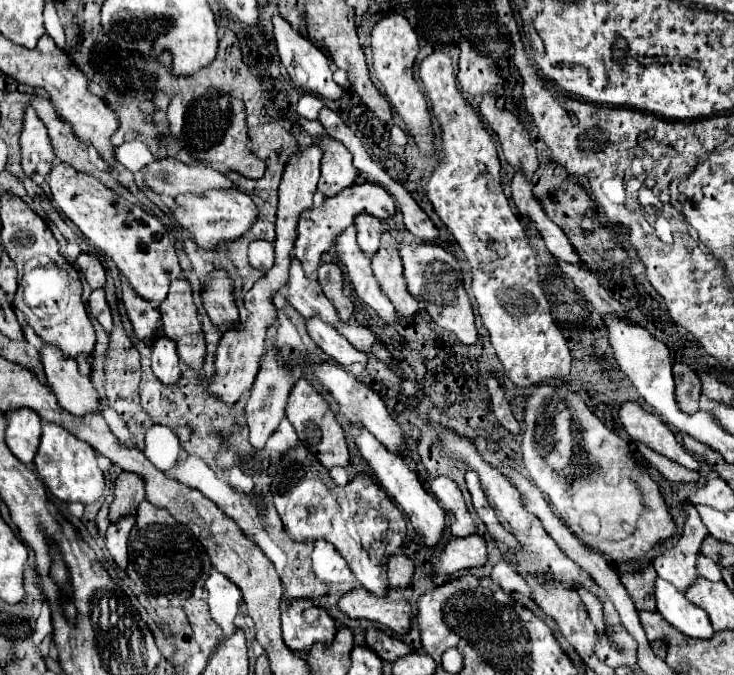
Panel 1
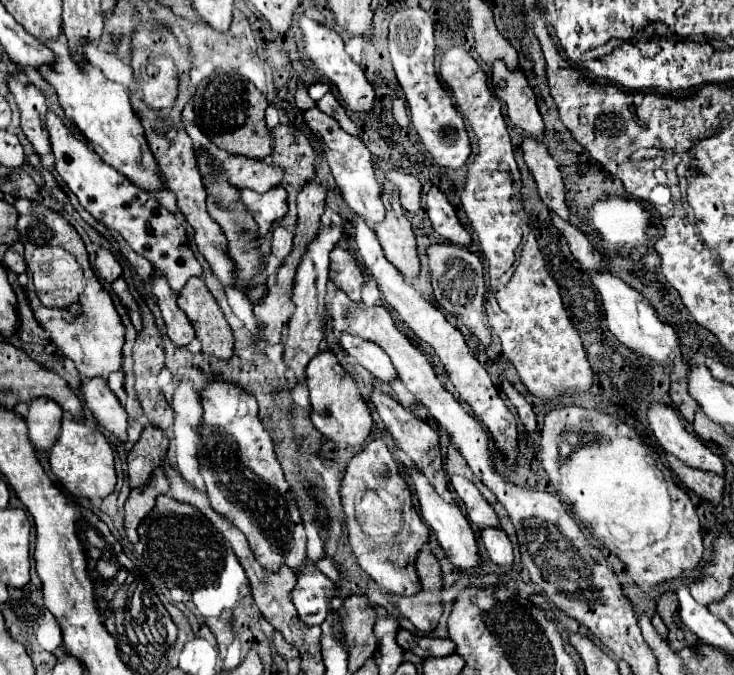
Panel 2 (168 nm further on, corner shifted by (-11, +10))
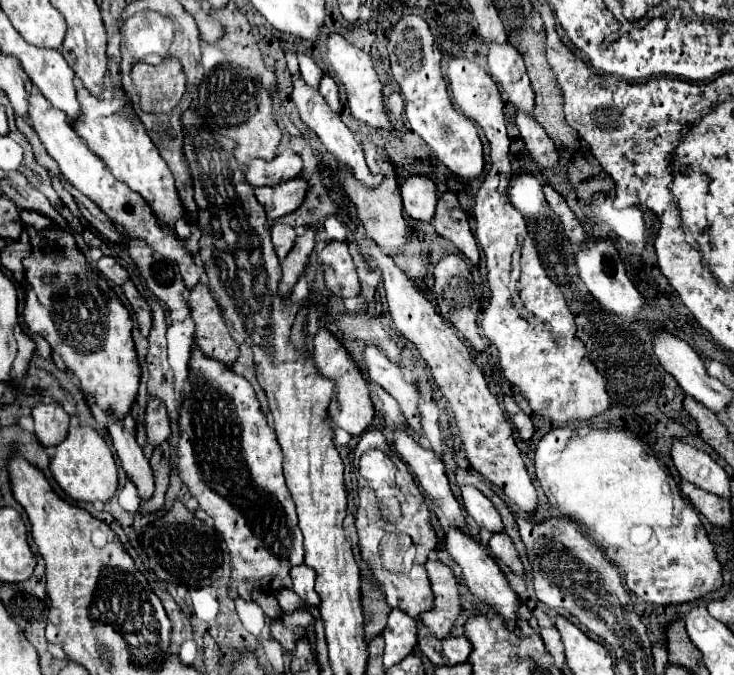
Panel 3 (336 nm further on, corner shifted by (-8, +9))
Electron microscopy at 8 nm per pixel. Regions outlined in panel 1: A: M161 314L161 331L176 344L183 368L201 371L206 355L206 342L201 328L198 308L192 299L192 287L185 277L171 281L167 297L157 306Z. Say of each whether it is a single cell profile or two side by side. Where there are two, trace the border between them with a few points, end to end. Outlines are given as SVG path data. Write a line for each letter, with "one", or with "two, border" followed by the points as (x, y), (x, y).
A: one

